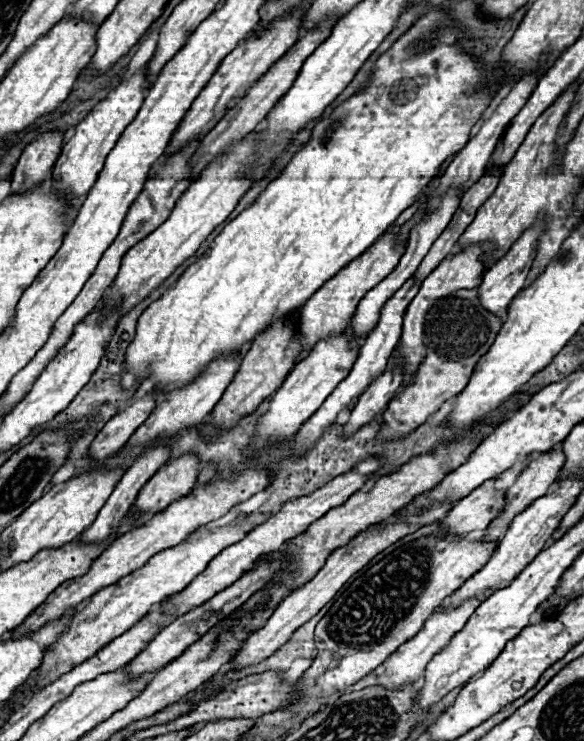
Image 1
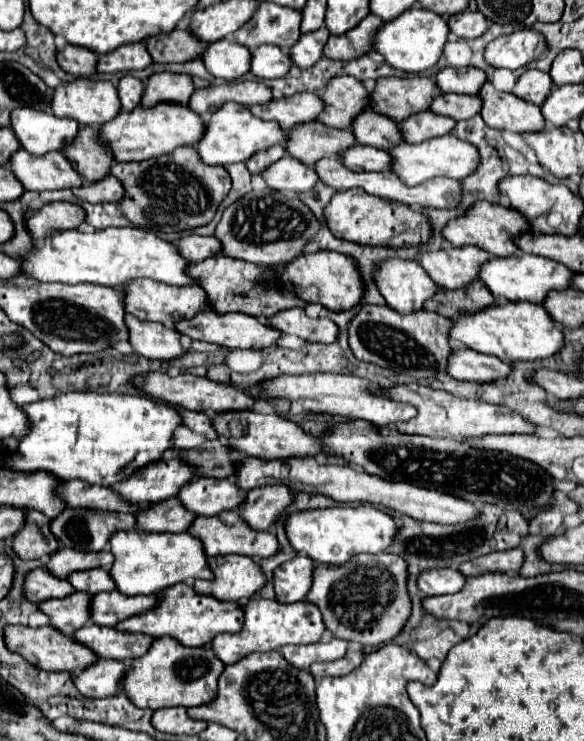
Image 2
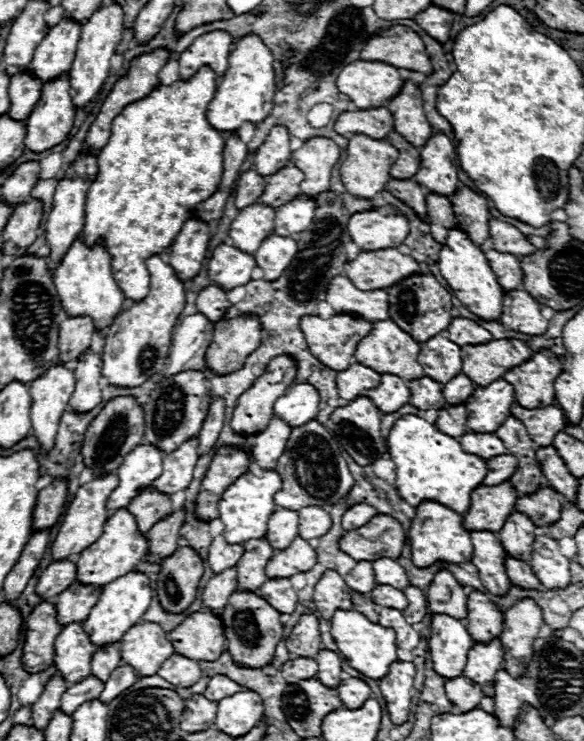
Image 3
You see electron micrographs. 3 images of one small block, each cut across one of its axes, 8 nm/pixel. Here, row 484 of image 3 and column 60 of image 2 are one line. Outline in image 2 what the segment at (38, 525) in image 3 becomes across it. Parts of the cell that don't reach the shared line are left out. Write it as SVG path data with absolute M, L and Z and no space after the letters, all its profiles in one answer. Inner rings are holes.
M66 44L56 52L56 60L60 68L78 78L86 78L96 72L96 58L98 56L92 50L86 50L82 46L72 46L72 44Z

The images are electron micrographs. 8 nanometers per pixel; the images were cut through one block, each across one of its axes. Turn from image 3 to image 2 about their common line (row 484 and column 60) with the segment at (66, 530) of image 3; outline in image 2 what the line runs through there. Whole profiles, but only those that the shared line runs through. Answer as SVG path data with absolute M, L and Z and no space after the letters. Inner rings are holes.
M76 78L74 82L62 82L54 88L52 96L52 112L60 118L74 118L84 126L100 126L102 122L112 120L120 112L118 92L116 86L108 80L90 80L90 78Z

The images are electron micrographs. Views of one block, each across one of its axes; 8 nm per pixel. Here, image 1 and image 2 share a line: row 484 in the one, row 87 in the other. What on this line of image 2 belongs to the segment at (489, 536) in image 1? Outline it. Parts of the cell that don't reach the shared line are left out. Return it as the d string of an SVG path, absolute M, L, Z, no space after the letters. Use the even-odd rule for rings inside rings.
M528 68L516 80L516 86L512 88L512 94L540 106L546 100L546 94L550 94L550 88L552 88L552 78L548 76L548 72Z

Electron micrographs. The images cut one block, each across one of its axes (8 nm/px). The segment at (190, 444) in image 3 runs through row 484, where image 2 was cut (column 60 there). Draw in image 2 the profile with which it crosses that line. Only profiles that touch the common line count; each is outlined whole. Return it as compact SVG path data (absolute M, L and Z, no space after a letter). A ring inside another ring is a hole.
M16 150L10 156L10 168L26 190L60 190L82 184L82 176L70 166L62 152L32 158L26 150Z

